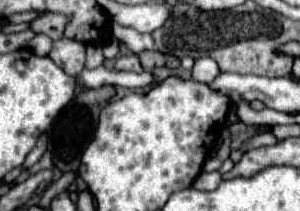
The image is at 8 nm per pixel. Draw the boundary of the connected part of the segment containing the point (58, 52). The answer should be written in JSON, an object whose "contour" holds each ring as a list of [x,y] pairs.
{"contour":[[[60,38],[54,42],[52,52],[48,54],[54,64],[58,64],[64,72],[70,76],[78,76],[84,70],[86,60],[86,44],[72,40],[72,38]]]}

